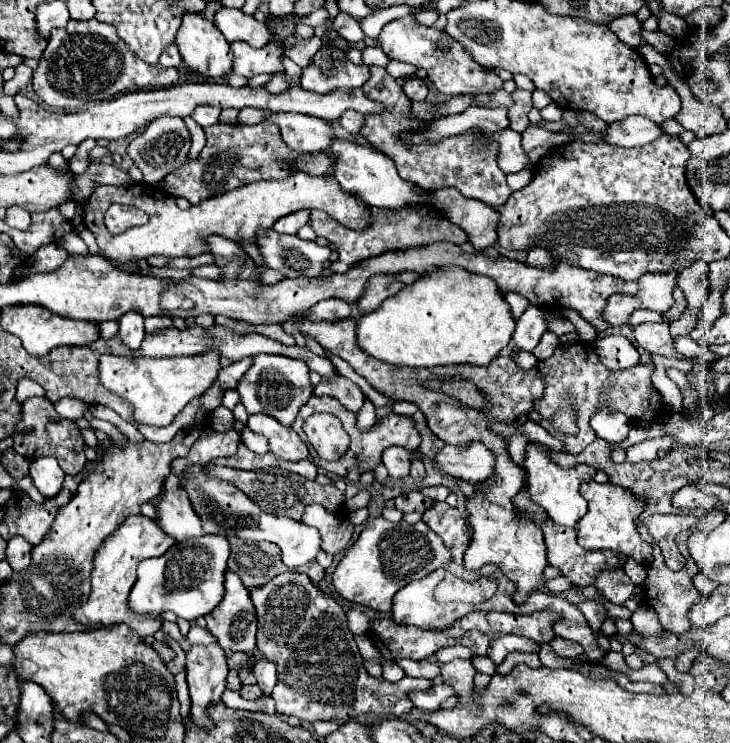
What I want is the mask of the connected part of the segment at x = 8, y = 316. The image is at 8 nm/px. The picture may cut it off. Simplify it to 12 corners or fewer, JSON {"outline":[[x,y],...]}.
{"outline":[[3,307],[1,327],[29,355],[89,345],[97,325],[43,307]]}

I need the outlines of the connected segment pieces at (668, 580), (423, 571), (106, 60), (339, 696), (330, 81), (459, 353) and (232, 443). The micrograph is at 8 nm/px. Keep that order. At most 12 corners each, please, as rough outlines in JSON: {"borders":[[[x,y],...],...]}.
{"borders":[[[657,551],[647,567],[645,603],[669,633],[691,629],[701,597],[695,561],[669,571]],[[365,523],[333,573],[349,601],[387,613],[449,551],[427,523]],[[97,19],[51,31],[33,89],[51,111],[177,85]],[[307,575],[251,589],[277,713],[401,717],[405,683],[367,677],[345,609]],[[323,45],[303,69],[303,89],[331,93],[369,79],[345,51]],[[423,275],[357,321],[389,365],[487,365],[509,345],[493,279]],[[207,427],[189,455],[173,461],[171,471],[209,465],[235,455],[241,435],[235,429]]]}

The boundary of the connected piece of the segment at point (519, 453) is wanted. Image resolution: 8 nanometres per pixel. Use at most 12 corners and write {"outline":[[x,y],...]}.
{"outline":[[513,435],[509,441],[509,455],[515,465],[525,465],[523,435]]}

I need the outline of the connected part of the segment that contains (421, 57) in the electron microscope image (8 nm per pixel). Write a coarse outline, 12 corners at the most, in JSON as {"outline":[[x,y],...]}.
{"outline":[[413,15],[377,38],[447,97],[501,89],[445,31]]}

